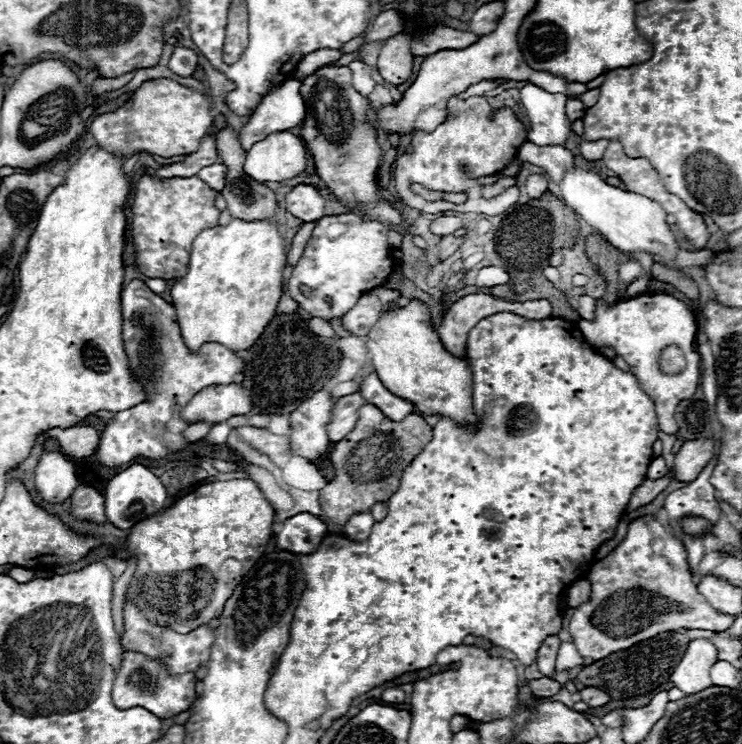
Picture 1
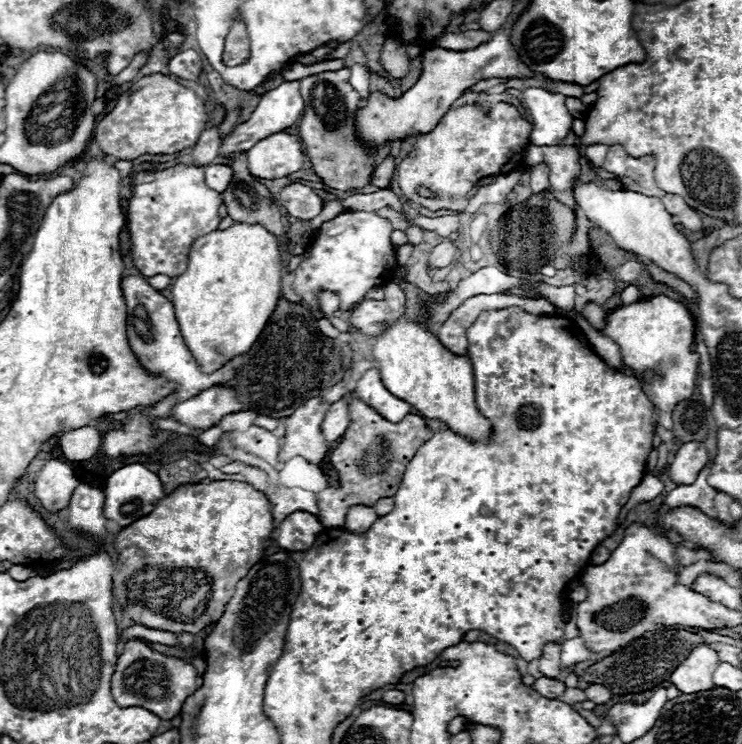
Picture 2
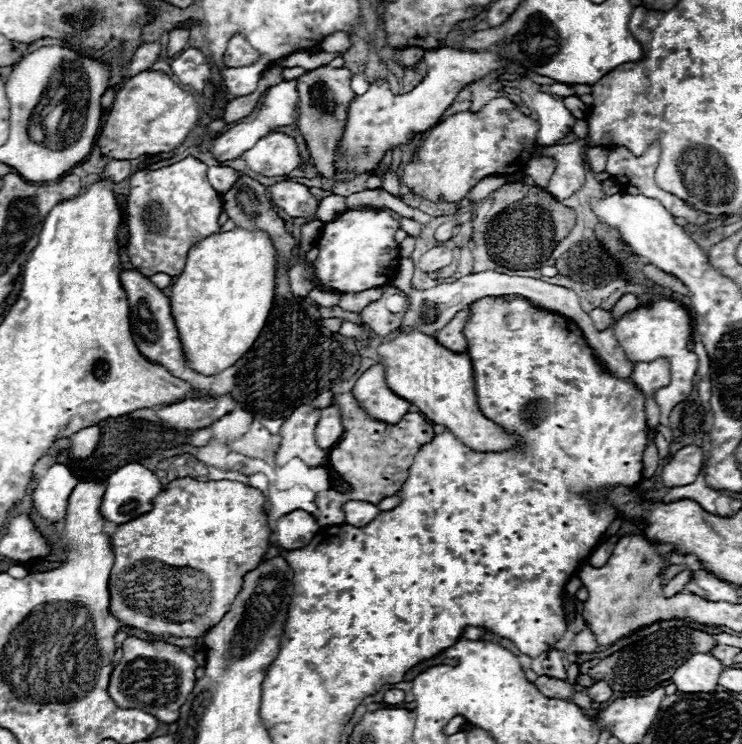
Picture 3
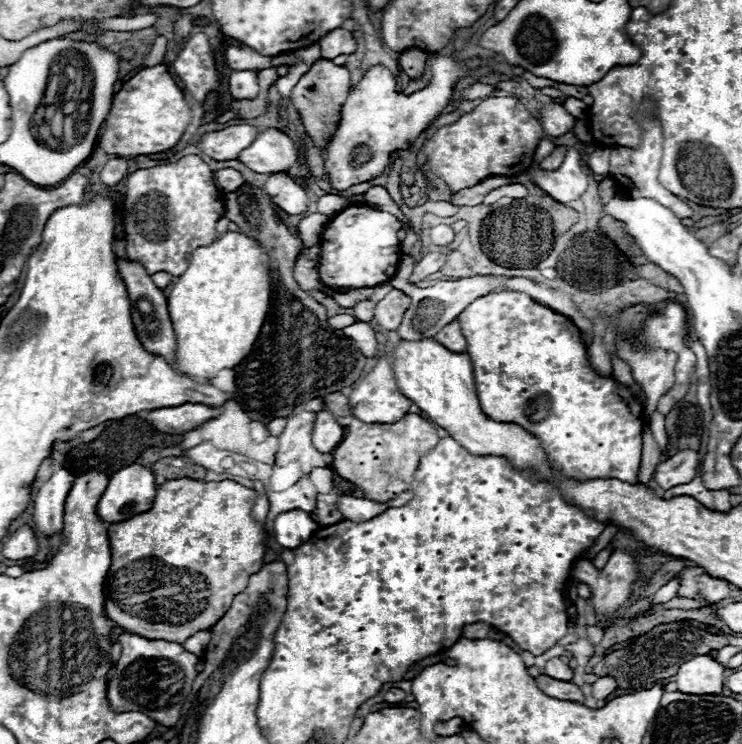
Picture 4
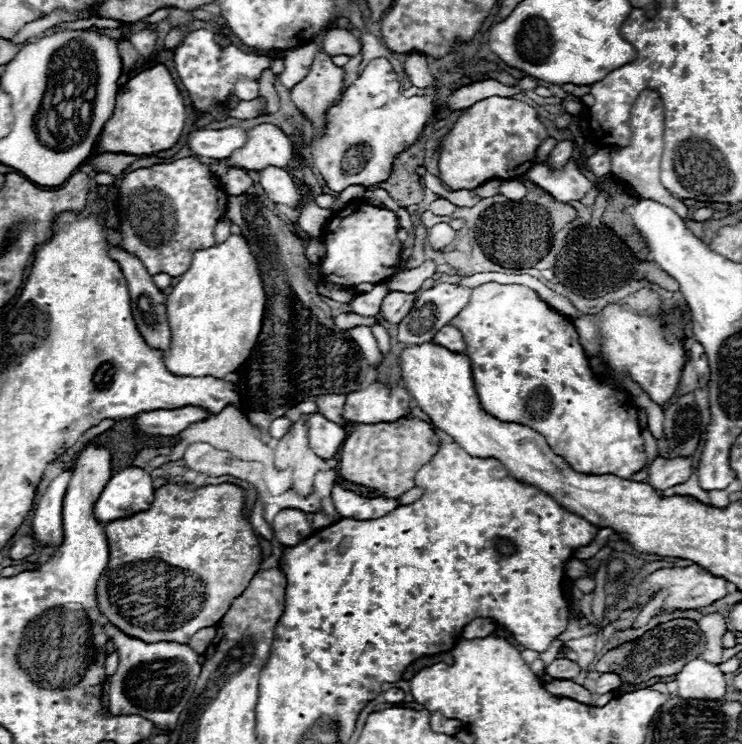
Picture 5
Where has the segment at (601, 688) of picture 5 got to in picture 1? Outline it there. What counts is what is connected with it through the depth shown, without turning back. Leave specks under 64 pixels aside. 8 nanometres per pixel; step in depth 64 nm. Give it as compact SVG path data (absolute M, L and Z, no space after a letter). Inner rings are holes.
M588 686L588 688L580 690L580 694L582 694L582 700L584 700L586 704L590 704L592 708L598 708L598 706L604 706L604 704L610 702L610 696L608 696L604 690L594 688L594 686Z

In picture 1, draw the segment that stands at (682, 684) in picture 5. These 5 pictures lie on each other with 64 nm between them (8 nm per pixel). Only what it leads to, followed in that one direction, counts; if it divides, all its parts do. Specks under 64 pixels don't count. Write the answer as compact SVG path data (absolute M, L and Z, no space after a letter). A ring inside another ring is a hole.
M692 640L682 656L678 668L672 672L670 682L684 694L696 694L712 686L710 670L718 662L718 650L710 640Z

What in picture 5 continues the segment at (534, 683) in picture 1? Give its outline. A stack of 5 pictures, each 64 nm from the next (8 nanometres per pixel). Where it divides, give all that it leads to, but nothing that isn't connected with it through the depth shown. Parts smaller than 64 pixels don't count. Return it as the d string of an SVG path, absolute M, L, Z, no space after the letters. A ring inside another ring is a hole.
M540 674L540 680L542 680L544 688L548 692L552 692L554 696L566 696L566 698L572 698L572 700L582 702L586 706L592 704L592 692L588 692L584 686L580 686L572 680L554 680L548 674Z

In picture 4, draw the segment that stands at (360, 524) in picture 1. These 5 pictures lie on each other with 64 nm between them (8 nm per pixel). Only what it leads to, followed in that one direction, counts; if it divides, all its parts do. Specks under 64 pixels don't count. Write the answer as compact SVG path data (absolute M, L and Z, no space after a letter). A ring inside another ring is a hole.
M344 494L344 496L338 498L338 510L342 512L342 516L344 516L346 520L366 522L366 520L376 518L376 516L380 516L382 512L386 512L386 510L388 510L388 504Z

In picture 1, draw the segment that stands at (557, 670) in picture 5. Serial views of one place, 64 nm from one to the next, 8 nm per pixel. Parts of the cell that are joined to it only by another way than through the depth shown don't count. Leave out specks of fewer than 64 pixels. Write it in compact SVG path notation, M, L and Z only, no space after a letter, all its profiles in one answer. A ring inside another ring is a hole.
M548 636L542 644L542 648L538 650L538 658L536 664L540 668L540 672L544 676L552 676L556 670L556 656L558 656L558 648L560 648L560 638L558 636Z

